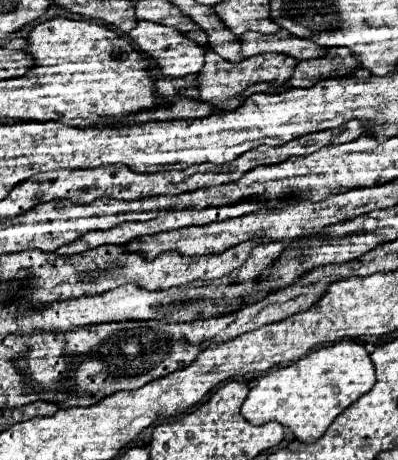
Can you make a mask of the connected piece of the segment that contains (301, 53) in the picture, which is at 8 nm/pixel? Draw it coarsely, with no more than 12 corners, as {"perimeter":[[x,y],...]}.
{"perimeter":[[308,39],[242,41],[244,57],[286,53],[302,59],[324,57],[326,49]]}

